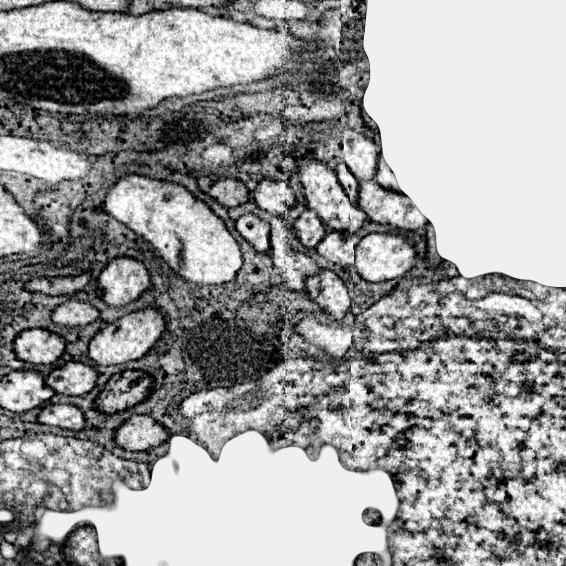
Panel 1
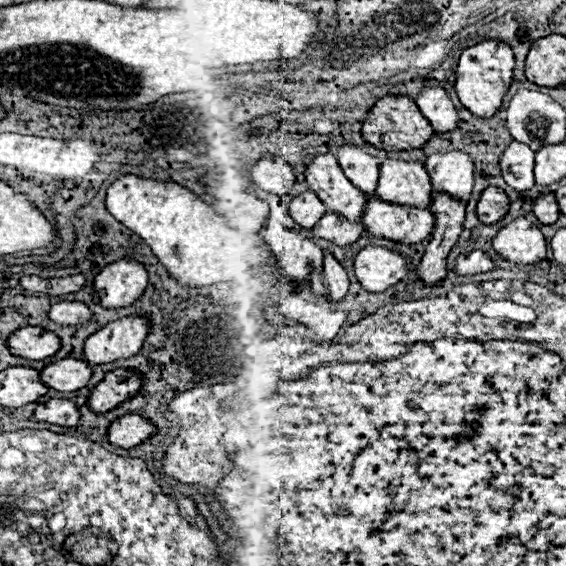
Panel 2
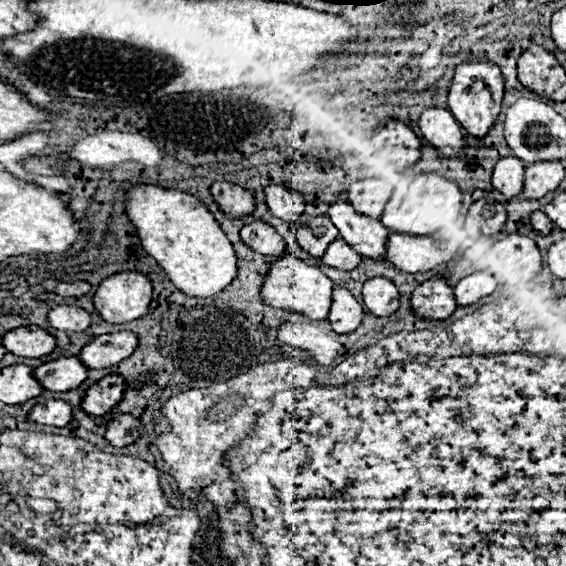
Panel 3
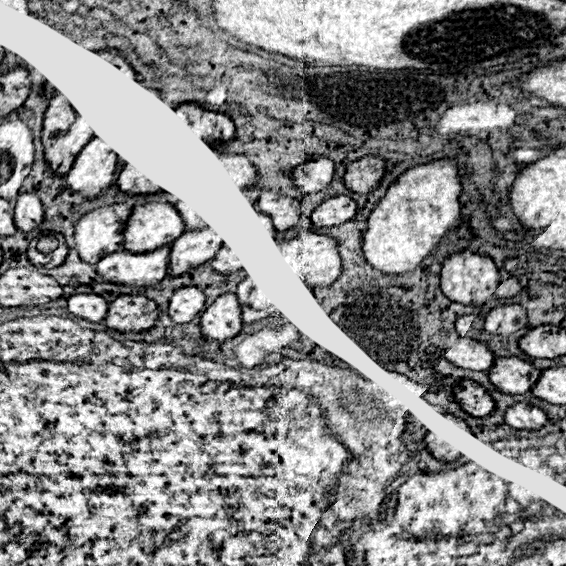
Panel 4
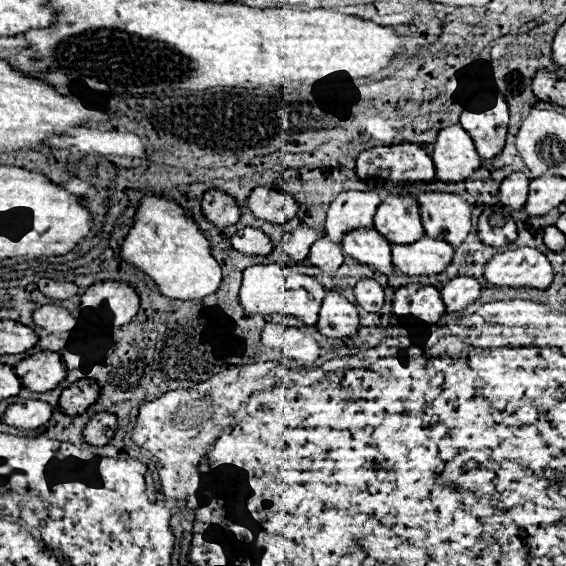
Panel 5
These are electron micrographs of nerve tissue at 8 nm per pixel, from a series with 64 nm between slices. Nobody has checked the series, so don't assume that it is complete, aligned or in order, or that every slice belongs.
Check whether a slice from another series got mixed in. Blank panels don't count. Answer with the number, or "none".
none

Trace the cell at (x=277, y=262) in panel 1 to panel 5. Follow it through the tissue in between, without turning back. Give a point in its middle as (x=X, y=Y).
(x=267, y=289)

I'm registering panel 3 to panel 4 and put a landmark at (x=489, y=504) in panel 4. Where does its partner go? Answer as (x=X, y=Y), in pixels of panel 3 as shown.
(x=69, y=492)

